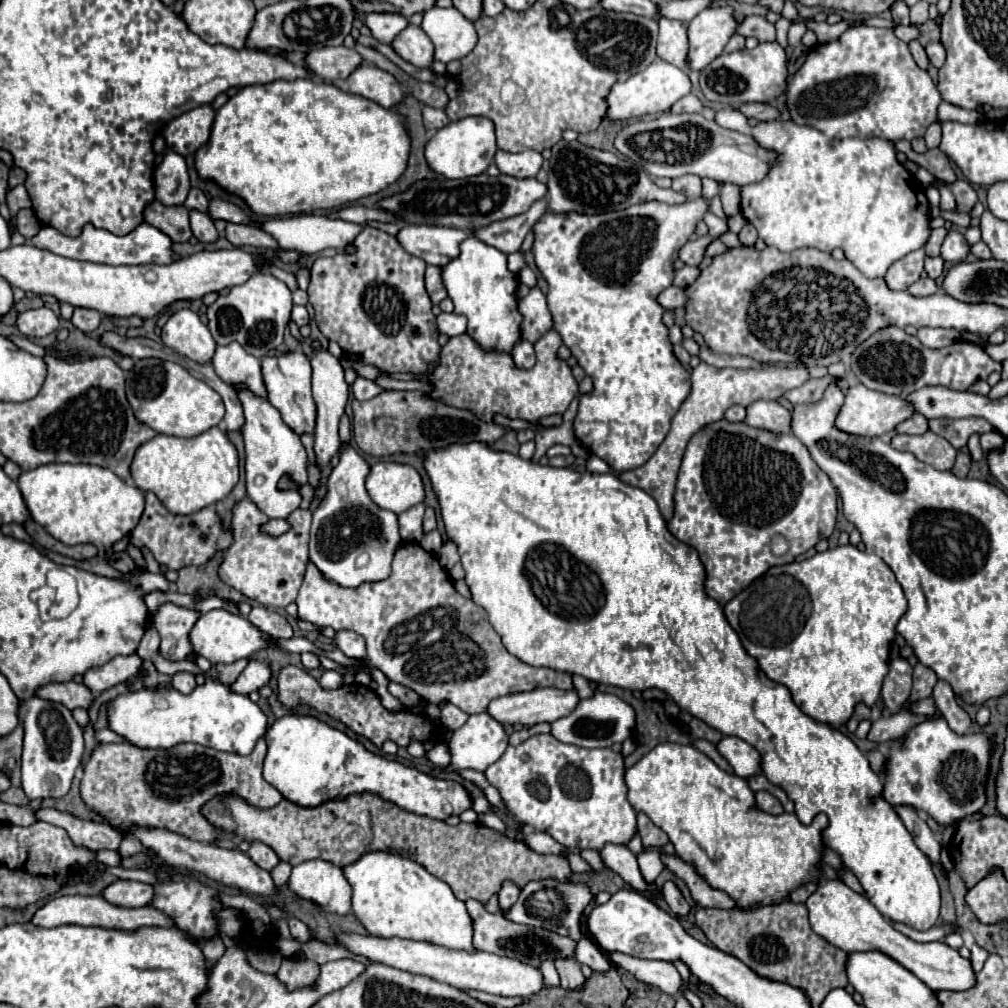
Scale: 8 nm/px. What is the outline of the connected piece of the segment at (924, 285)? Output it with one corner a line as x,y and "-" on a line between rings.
919,278
915,284
909,286
909,294
913,294
913,296
931,296
937,292
939,292
939,288
937,288
935,280
931,280
931,278

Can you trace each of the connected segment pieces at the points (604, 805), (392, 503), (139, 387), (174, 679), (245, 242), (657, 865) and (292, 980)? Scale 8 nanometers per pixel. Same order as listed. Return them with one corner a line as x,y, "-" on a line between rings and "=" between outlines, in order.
537,734
527,738
519,746
509,746
503,756
485,770
485,778
499,790
505,808
517,818
517,822
527,824
539,832
547,832
567,848
591,850
599,850
609,842
627,844
637,830
635,810
627,800
623,774
623,756
615,754
611,748
583,750
581,746
563,744
551,734
=
377,462
365,480
365,488
371,500
385,510
395,514
423,502
423,482
421,476
407,464
=
157,358
135,360
135,366
125,372
127,400
135,412
135,418
159,434
193,438
213,426
225,416
221,396
205,382
193,378
181,364
165,362
=
177,672
177,674
173,674
171,676
171,684
173,684
173,688
177,688
183,694
189,694
197,686
195,676
191,672
=
227,224
225,226
225,238
233,246
253,246
263,250
275,250
277,242
271,234
263,232
255,226
243,226
243,224
=
657,850
655,852
641,852
641,854
637,854
637,864
639,864
643,880
647,884
653,884
657,880
657,876
661,874
661,870
665,868
=
285,958
279,972
277,972
277,978
289,988
289,990
295,990
295,988
301,988
301,986
307,986
311,984
319,974
319,964
317,962
311,962
311,960
291,960
291,958

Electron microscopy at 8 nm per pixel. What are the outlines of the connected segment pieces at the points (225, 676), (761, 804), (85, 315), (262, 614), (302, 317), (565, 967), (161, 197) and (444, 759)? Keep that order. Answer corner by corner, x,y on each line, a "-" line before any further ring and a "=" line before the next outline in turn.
239,660
233,662
233,664
217,664
214,665
210,670
209,674
205,672
205,676
219,676
219,680
224,684
232,684
238,678
238,676
243,672
243,668
247,666
249,660
=
755,792
755,806
757,806
759,810
771,814
771,816
783,814
781,802
779,802
773,794
769,794
769,792
=
75,308
73,318
71,318
73,326
79,328
85,334
91,334
93,330
99,328
101,322
101,314
97,310
89,310
89,308
=
253,606
249,616
247,616
257,628
261,628
263,632
275,636
275,638
291,638
293,630
289,626
289,622
285,620
285,616
281,616
275,610
269,610
265,606
=
293,306
293,310
291,310
291,322
295,322
297,326
309,324
309,314
307,314
305,306
=
557,958
555,968
561,978
561,988
579,988
585,982
585,976
581,972
581,964
575,958
=
167,148
163,162
155,168
155,198
165,206
183,204
189,192
189,174
185,160
=
439,742
439,744
435,744
435,748
427,750
425,756
427,756
435,766
447,766
447,764
451,762
449,748
447,748
447,744
443,744
443,742

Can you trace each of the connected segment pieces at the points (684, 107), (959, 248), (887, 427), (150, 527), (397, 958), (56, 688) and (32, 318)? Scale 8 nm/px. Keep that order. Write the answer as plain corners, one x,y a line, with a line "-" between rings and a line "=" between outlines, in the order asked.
693,94
683,96
683,98
681,98
679,102
675,102
673,108
671,108
671,112
675,112
675,114
679,114
679,112
701,112
701,110
703,110
703,106
701,106
699,98
693,96
=
951,230
951,232
947,234
947,238
945,238
943,246
941,246
941,258
943,258
945,262
957,264
957,262
961,262
961,260
967,258
971,246
967,244
967,240
965,240
965,244
963,244
963,238
965,238
965,236
963,236
961,232
955,232
955,230
=
855,384
849,388
845,396
845,404
841,406
835,424
839,430
855,436
883,436
887,432
893,432
897,424
905,422
913,414
915,414
915,408
903,396
879,394
877,390
867,390
863,384
=
153,492
145,494
145,510
139,518
139,524
129,534
129,542
137,548
147,546
159,564
165,564
169,570
179,570
183,566
205,564
215,552
229,548
233,540
231,530
223,530
223,524
215,512
215,506
207,506
189,516
175,516
165,510
=
339,934
337,946
357,954
365,956
371,962
379,962
391,968
399,968
411,974
435,978
437,982
451,984
459,990
481,990
497,996
531,996
539,994
547,984
543,980
543,974
535,966
527,966
525,962
519,962
517,958
487,954
487,952
465,952
465,950
451,950
443,948
431,942
415,942
415,940
403,940
403,938
379,938
379,936
363,936
363,934
=
51,682
47,686
41,686
35,696
43,698
43,700
51,700
51,702
59,702
63,706
67,706
69,710
73,708
89,708
93,694
91,690
87,690
87,686
83,684
75,684
75,682
=
43,306
43,308
27,310
27,312
19,314
17,326
19,326
21,334
25,334
29,338
43,338
57,330
59,318
47,306

